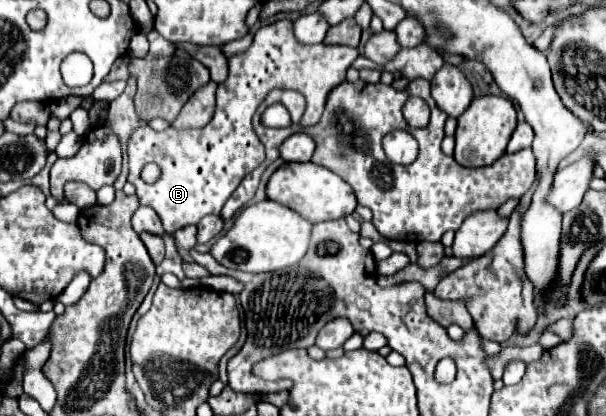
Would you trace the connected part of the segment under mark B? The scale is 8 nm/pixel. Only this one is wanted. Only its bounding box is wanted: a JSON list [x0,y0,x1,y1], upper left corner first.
[127,20,357,232]

